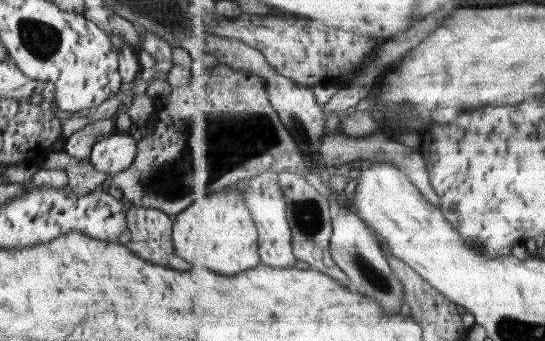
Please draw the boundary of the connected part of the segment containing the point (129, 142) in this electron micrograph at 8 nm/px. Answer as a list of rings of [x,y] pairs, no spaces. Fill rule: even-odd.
[[[113,133],[93,145],[89,162],[108,177],[126,171],[137,152],[136,140],[129,133]]]

